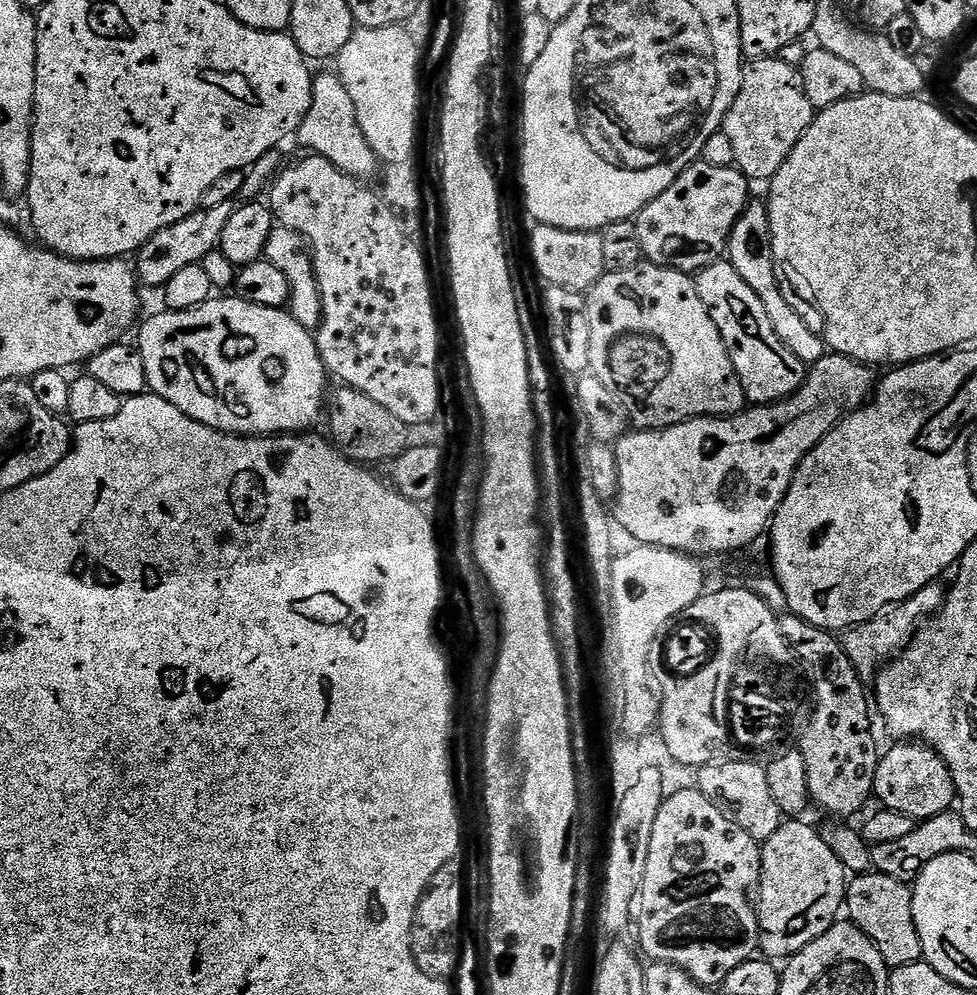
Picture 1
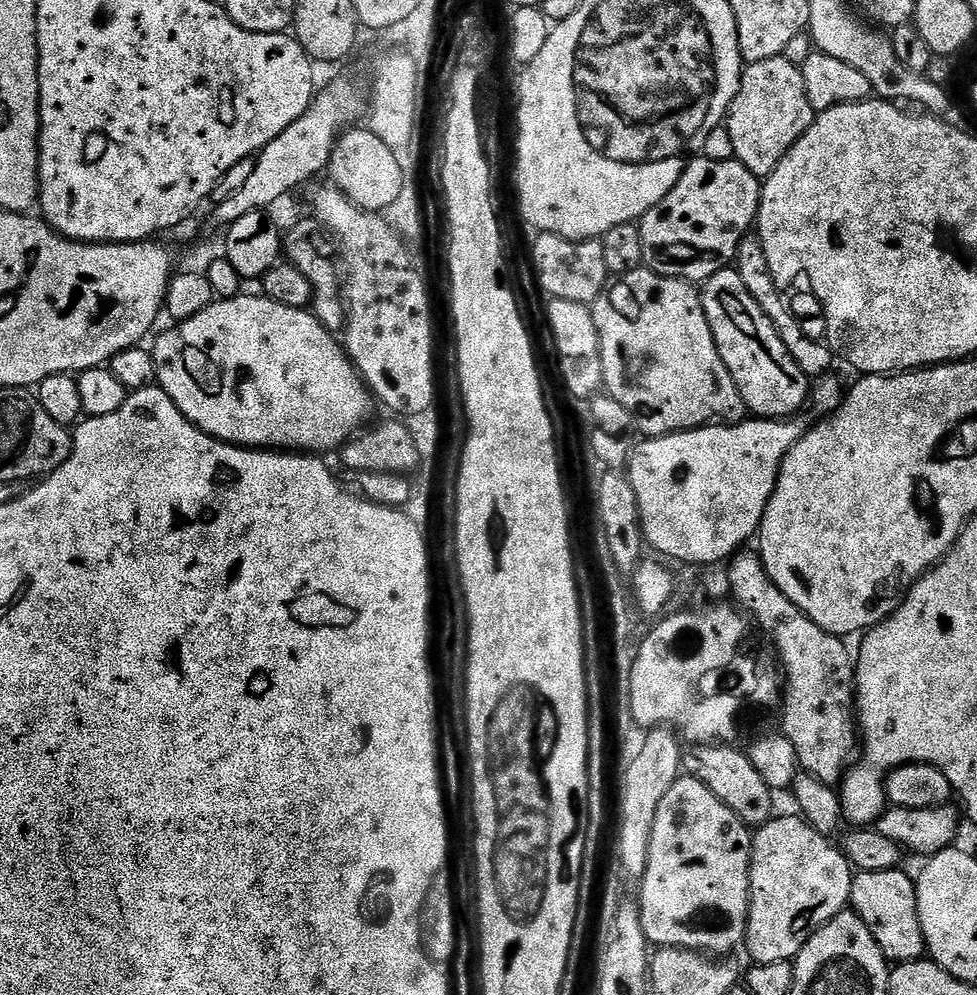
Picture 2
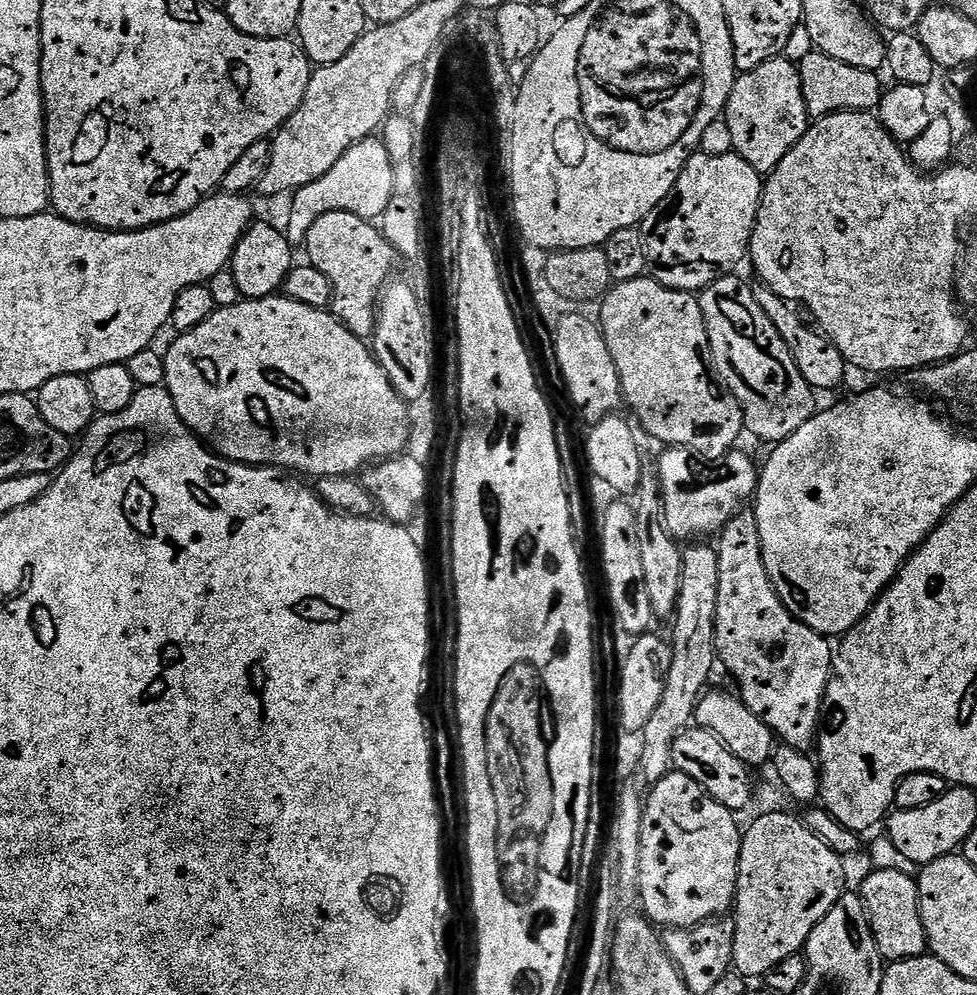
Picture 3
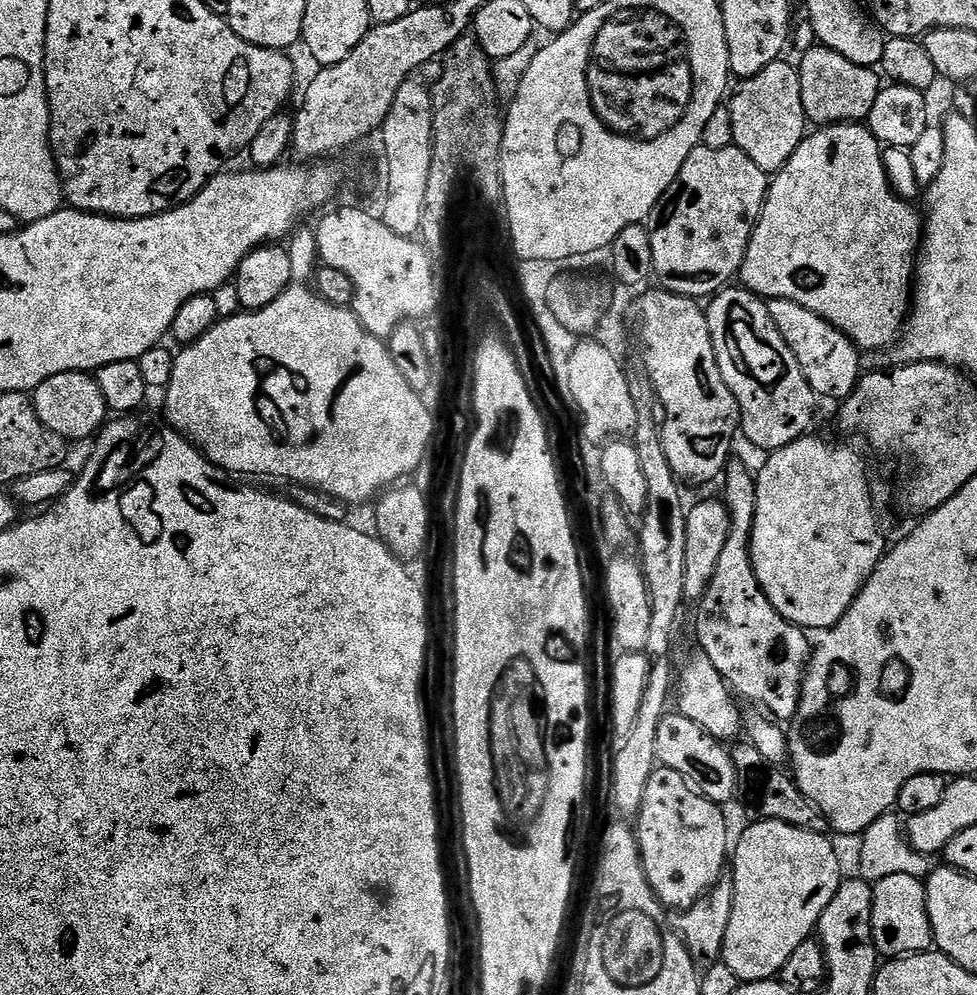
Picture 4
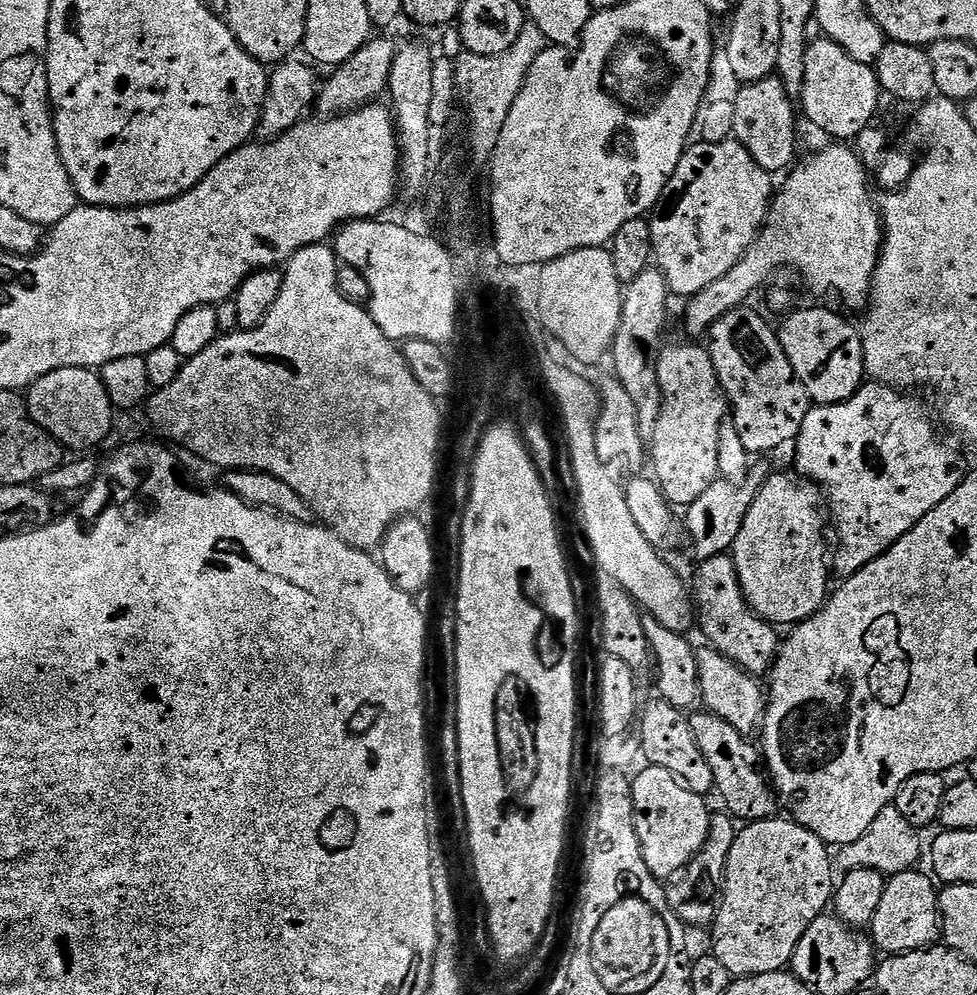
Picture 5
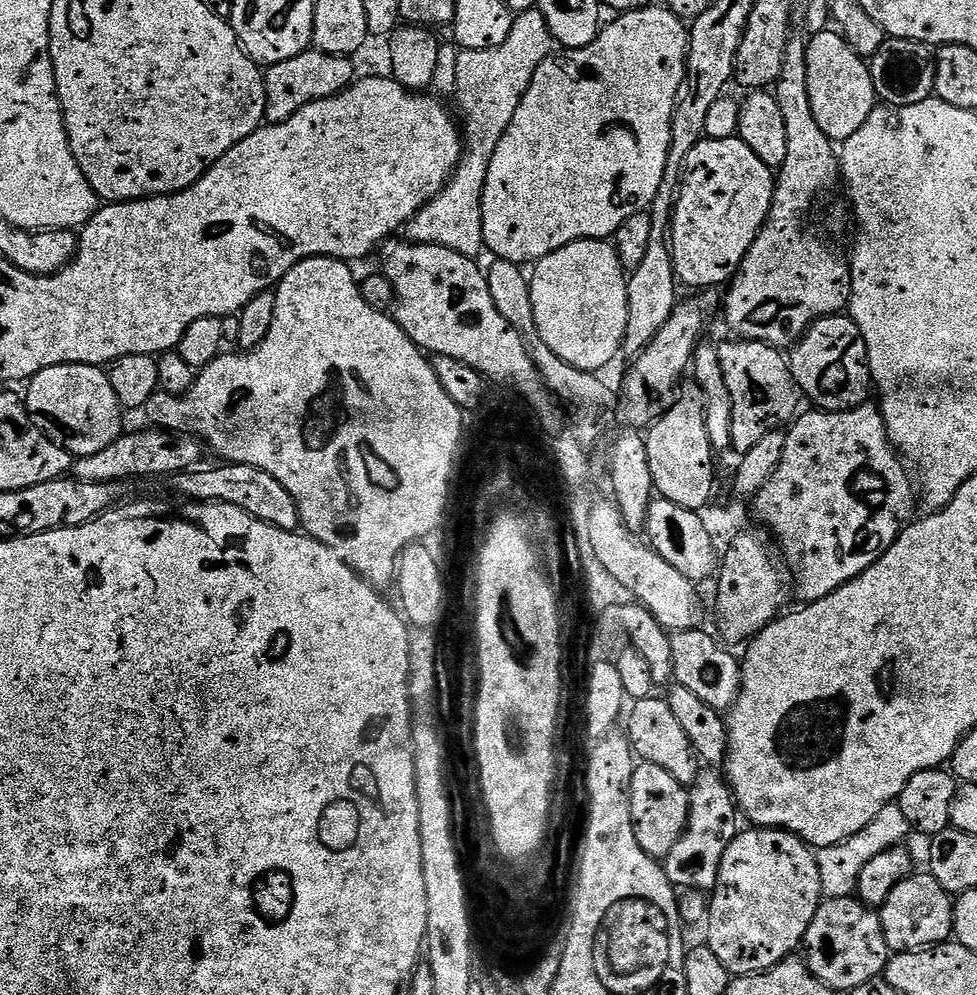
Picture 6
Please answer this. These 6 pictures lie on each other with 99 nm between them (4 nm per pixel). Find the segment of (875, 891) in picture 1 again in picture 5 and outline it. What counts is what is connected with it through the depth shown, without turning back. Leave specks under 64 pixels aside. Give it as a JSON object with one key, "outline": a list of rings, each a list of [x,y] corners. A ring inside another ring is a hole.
{"outline":[[[920,871],[899,872],[897,876],[887,877],[888,885],[886,890],[882,890],[882,902],[878,910],[874,910],[870,925],[870,939],[881,953],[923,952],[941,943],[938,884],[927,871]]]}

